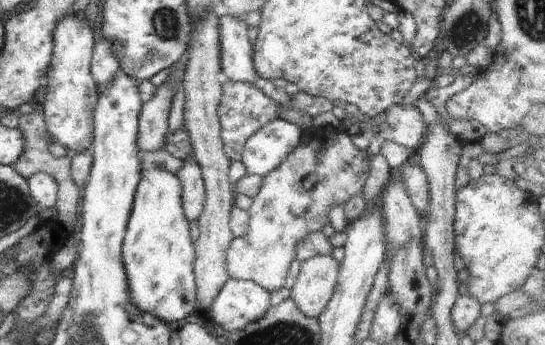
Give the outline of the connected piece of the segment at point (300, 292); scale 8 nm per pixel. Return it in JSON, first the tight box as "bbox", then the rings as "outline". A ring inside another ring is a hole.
{"bbox":[290,254,339,318],"outline":[[[331,254],[301,262],[290,291],[294,303],[306,317],[317,318],[325,310],[337,284],[339,265]]]}

